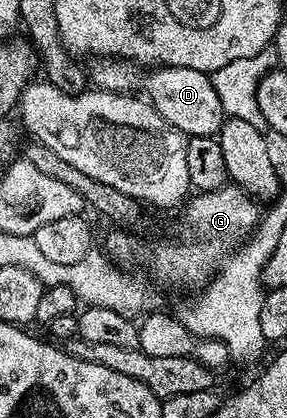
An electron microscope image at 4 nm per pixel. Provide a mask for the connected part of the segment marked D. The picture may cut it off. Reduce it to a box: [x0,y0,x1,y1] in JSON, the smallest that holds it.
[146,66,226,137]

